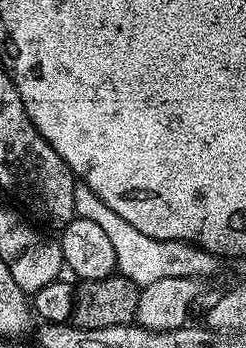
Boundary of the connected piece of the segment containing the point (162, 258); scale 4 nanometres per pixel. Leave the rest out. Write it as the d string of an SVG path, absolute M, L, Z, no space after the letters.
M77 184L74 188L74 208L77 218L85 218L93 224L98 224L102 232L106 232L111 246L114 248L117 267L144 266L144 282L154 280L166 280L166 276L182 276L183 278L195 278L205 280L219 268L221 259L201 246L193 246L190 242L171 242L170 240L154 240L154 236L146 236L146 232L138 232L134 224L122 220L114 208L106 208L94 192L83 184Z

